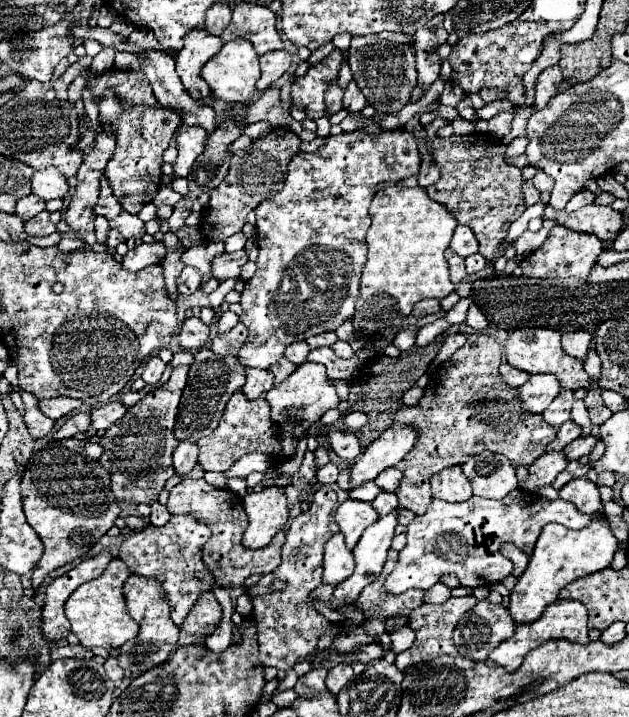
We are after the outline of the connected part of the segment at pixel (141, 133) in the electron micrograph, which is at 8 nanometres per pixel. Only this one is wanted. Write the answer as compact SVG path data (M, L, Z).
M107 90L97 102L101 124L109 130L113 128L117 146L115 154L107 162L105 176L111 182L113 194L129 214L137 214L147 202L151 202L161 184L161 164L163 152L169 148L169 142L175 130L181 124L181 112L169 106L125 106L113 90Z

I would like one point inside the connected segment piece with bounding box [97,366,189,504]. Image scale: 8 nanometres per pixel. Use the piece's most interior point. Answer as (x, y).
(137, 450)

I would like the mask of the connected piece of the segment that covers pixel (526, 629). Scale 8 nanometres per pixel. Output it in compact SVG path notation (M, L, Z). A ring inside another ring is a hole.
M557 600L553 604L547 606L547 610L543 612L543 616L537 620L537 622L531 622L531 624L523 624L523 626L517 626L515 634L509 638L509 640L503 640L491 654L489 658L503 666L505 670L517 670L523 662L523 658L527 656L529 650L541 646L545 640L551 640L551 638L567 638L571 642L579 642L579 644L587 644L589 642L589 636L587 636L587 608L581 604L581 602L575 602L575 600Z

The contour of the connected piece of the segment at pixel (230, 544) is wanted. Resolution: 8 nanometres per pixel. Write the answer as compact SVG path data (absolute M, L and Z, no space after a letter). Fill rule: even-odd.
M185 478L181 484L177 484L171 490L167 510L171 514L193 514L199 520L203 520L207 526L211 526L213 536L209 538L209 542L203 548L203 560L209 566L211 574L215 576L217 584L223 584L229 588L241 588L243 580L249 578L251 574L263 576L267 572L273 572L279 566L279 560L281 560L279 548L285 542L285 532L279 530L273 536L273 540L259 550L247 550L241 542L243 530L247 528L247 514L243 510L239 494L235 494L233 490L217 490L211 484L207 484L205 478L199 478L199 480Z

